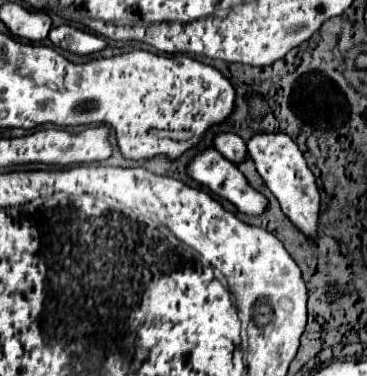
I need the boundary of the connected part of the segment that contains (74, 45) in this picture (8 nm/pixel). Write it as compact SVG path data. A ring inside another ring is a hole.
M62 25L62 27L56 27L50 31L50 41L64 49L64 51L70 51L74 55L92 55L92 53L98 53L106 47L106 41L94 33L86 33L82 29L76 29L72 25Z

